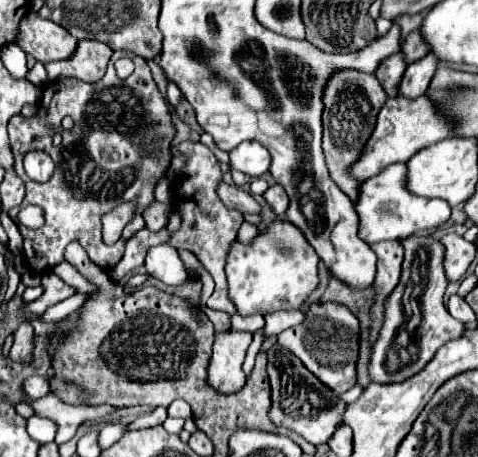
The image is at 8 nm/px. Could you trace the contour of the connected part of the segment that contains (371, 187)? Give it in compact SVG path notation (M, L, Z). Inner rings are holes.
M392 164L382 170L378 176L368 178L360 186L360 198L356 202L356 214L360 216L360 238L368 244L382 242L382 240L404 240L418 230L434 228L450 218L450 206L438 198L420 198L408 194L404 186L406 178L406 164Z

